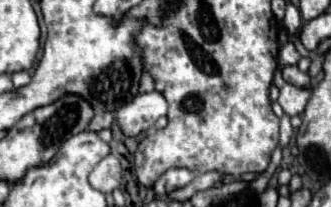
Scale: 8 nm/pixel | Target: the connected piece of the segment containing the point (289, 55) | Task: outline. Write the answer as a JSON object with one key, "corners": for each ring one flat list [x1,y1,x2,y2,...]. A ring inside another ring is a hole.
{"corners":[[287,44,285,48,281,48,281,52,279,52,279,66,283,68,285,64,297,64,299,62,299,52,295,50,295,46,293,44]]}

